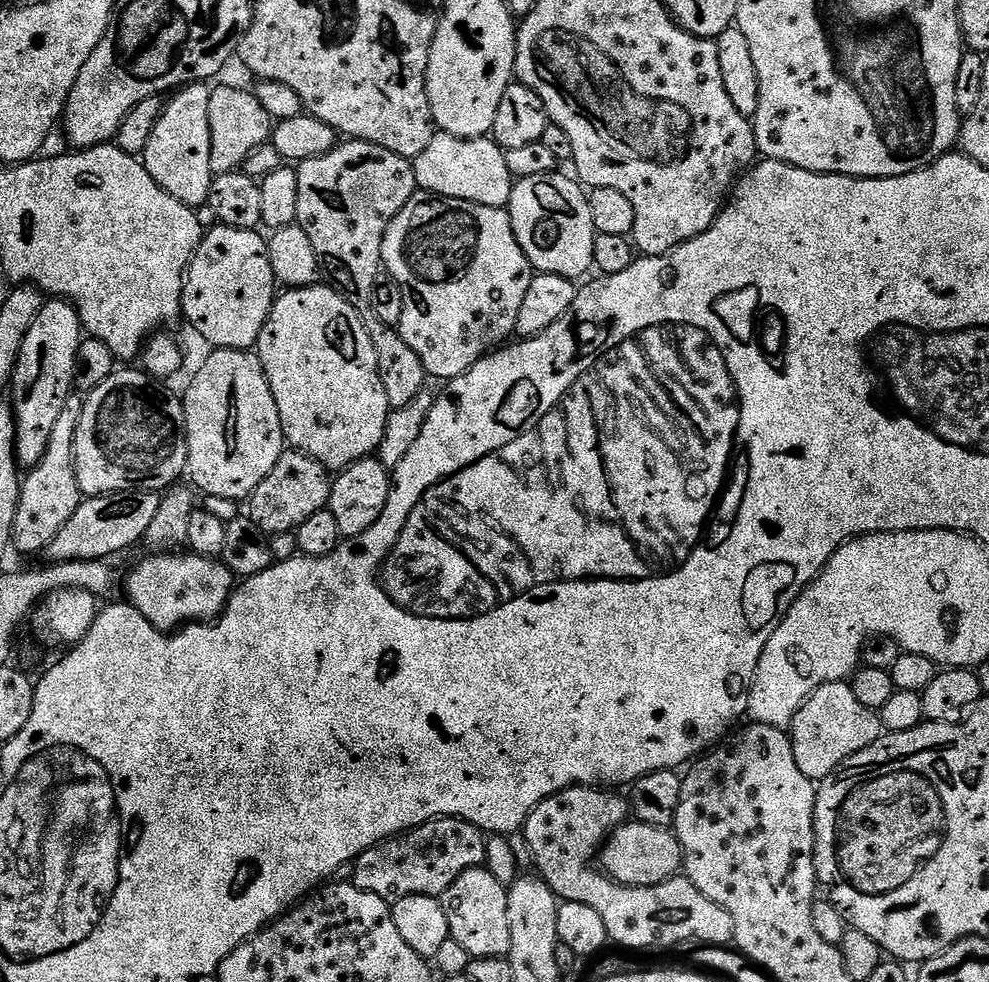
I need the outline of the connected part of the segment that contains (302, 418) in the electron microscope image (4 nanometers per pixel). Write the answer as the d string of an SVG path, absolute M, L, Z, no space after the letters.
M320 287L281 291L272 302L254 351L270 382L285 441L295 451L322 462L329 473L339 474L354 462L369 459L379 449L390 409L378 374L378 354L374 354L374 342L370 342L364 325L365 317L335 287Z

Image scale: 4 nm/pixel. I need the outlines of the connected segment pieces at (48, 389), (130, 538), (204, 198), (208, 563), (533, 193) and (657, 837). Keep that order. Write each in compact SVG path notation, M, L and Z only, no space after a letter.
M52 298L42 306L38 318L34 318L34 326L30 326L30 334L26 334L26 342L22 342L22 350L16 369L12 371L10 385L10 403L12 413L16 415L16 459L21 469L33 468L42 458L42 454L46 454L50 433L58 422L58 414L62 414L62 406L66 406L68 397L74 392L81 339L82 325L75 306L69 301Z
M115 492L105 496L89 496L81 499L78 510L74 510L70 522L58 530L58 538L50 542L46 550L49 561L61 564L67 560L103 560L116 556L127 548L139 545L144 539L150 522L158 514L161 493Z
M207 83L189 84L177 91L165 103L164 113L158 118L150 142L146 142L146 150L142 163L150 178L166 190L178 202L188 208L203 209L208 202L213 173L210 166L211 126L210 96L212 88Z
M184 554L145 555L145 560L122 584L122 588L128 591L127 603L133 604L146 622L165 634L171 634L185 624L215 621L234 591L233 574L219 559L195 554L180 555Z
M557 170L515 181L506 207L518 246L522 246L533 269L537 273L558 274L576 282L579 276L587 277L587 272L593 271L594 242L598 233L590 218L588 192L571 175L563 176L562 172Z
M625 822L611 829L612 837L600 852L599 867L627 888L649 888L673 879L681 871L680 843L669 829L639 822Z

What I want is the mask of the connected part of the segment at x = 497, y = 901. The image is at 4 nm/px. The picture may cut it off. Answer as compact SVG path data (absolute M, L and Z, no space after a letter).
M481 866L466 870L439 897L442 910L446 910L446 926L451 940L466 949L473 958L507 957L512 950L510 918L508 917L508 888Z

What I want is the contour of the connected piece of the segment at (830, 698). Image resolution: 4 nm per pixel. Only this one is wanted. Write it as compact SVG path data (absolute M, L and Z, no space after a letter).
M848 682L823 684L814 690L814 694L810 694L808 701L796 711L790 729L794 762L798 762L798 770L814 782L824 780L844 761L879 740L881 735L879 715L854 698L854 690Z

